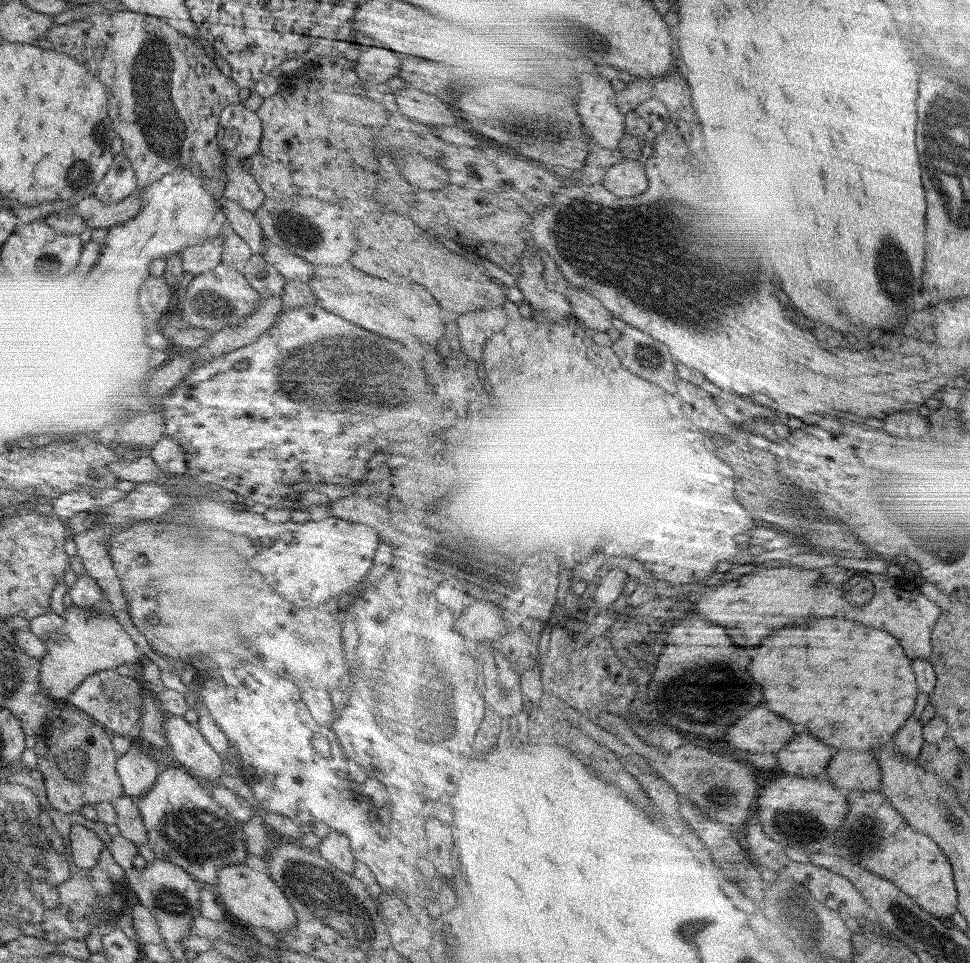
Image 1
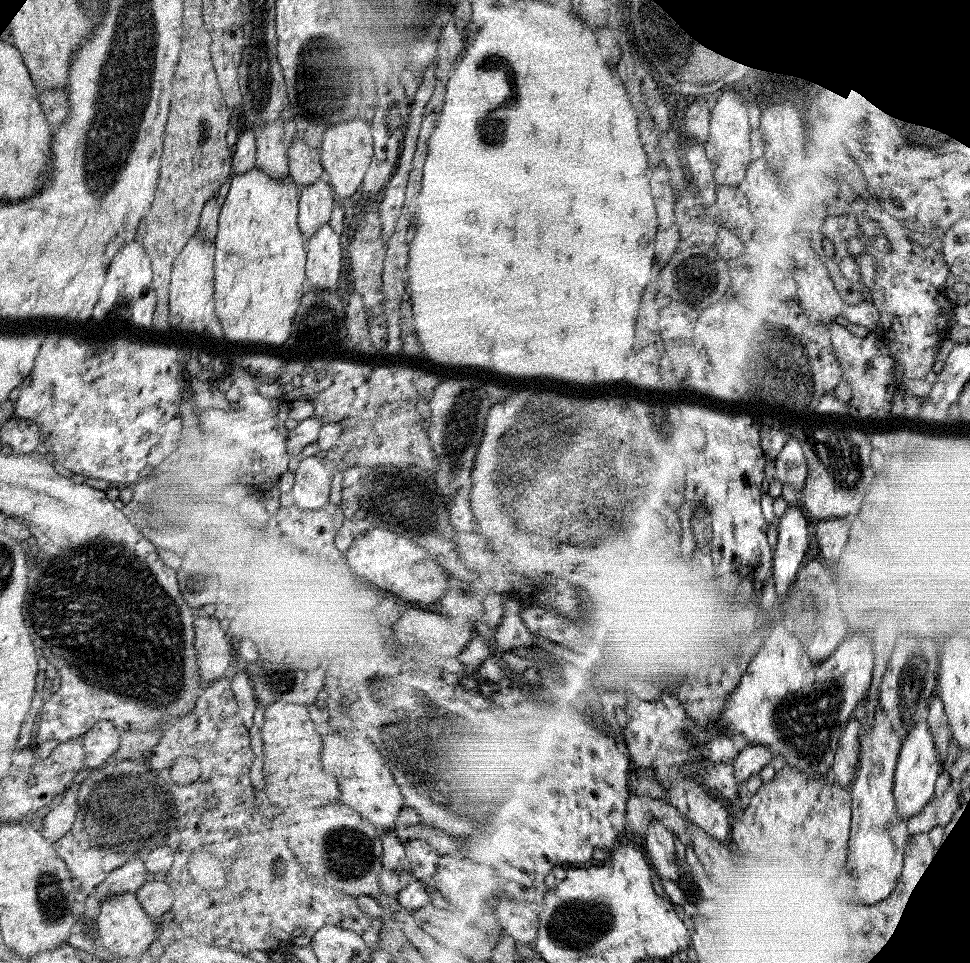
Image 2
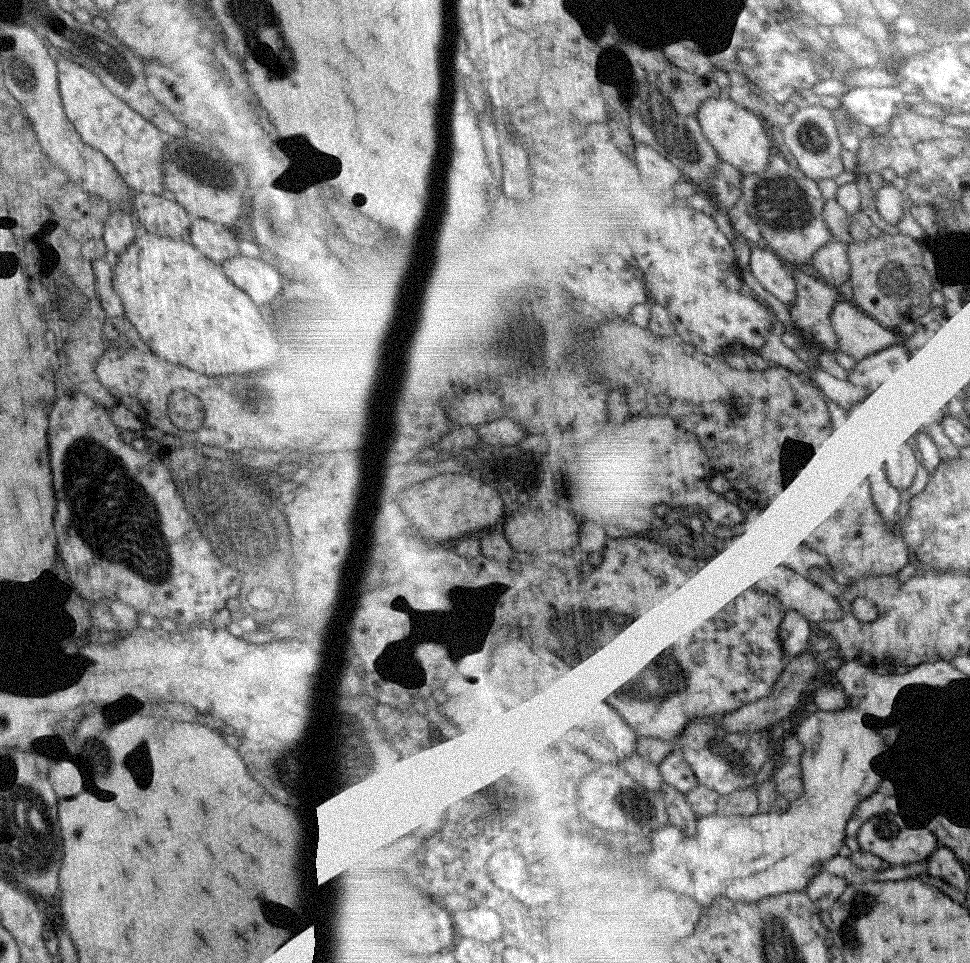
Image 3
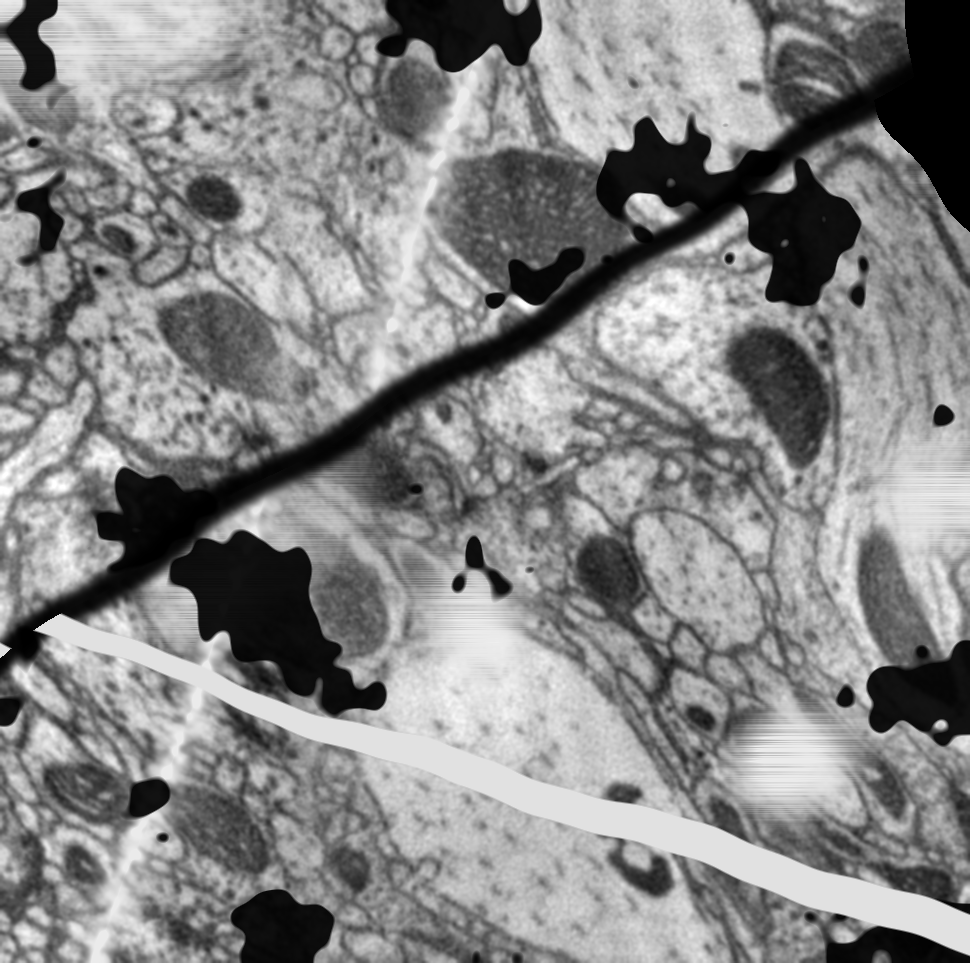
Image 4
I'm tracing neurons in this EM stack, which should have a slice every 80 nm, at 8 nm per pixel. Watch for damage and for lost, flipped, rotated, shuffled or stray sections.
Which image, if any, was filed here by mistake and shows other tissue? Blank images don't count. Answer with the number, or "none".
none

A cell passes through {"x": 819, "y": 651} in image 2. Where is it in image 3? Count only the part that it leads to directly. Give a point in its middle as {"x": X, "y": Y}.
{"x": 859, "y": 335}

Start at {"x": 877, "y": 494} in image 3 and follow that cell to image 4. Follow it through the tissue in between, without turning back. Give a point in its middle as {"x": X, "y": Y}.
{"x": 51, "y": 442}

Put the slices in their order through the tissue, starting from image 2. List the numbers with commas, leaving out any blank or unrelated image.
2, 4, 1, 3

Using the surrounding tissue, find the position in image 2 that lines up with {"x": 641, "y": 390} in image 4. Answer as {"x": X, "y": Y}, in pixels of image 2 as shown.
{"x": 181, "y": 390}

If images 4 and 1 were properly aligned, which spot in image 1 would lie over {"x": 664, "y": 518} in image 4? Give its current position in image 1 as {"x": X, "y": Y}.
{"x": 806, "y": 621}

